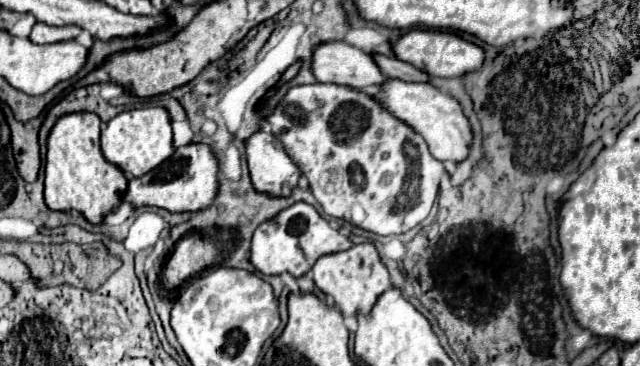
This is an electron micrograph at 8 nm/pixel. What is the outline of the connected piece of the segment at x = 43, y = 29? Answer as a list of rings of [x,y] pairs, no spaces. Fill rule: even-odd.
[[[36,23],[32,27],[32,33],[30,33],[30,41],[32,43],[58,43],[58,41],[70,41],[70,39],[76,39],[80,35],[80,27],[72,27],[72,25],[64,25],[64,27],[52,27],[52,25],[46,25],[46,23]]]

